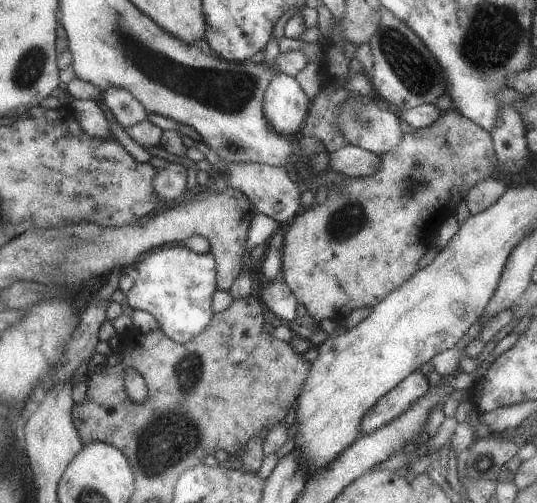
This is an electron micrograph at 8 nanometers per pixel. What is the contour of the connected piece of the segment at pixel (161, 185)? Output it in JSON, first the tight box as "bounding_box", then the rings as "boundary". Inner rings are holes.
{"bounding_box":[152,163,187,203],"boundary":[[[173,163],[156,171],[152,185],[159,200],[164,203],[180,201],[187,193],[185,171],[182,166]]]}

